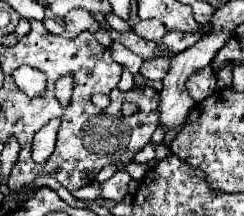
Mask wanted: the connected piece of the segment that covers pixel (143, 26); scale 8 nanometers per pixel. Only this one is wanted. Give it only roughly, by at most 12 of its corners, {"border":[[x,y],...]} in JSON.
{"border":[[141,20],[133,32],[143,40],[159,42],[165,34],[159,20]]}

